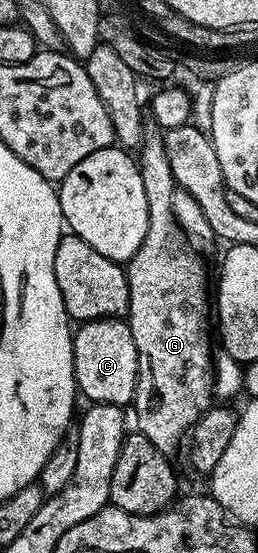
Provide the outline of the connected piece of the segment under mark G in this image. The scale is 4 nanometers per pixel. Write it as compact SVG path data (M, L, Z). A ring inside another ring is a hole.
M143 134L136 159L142 168L144 197L148 197L148 233L125 264L130 294L128 322L138 354L132 419L138 422L140 434L170 457L181 443L183 446L190 428L215 398L215 356L210 355L210 335L206 332L206 306L211 306L212 291L206 288L206 267L199 252L188 242L172 213L176 184L172 169L168 169L162 135Z

